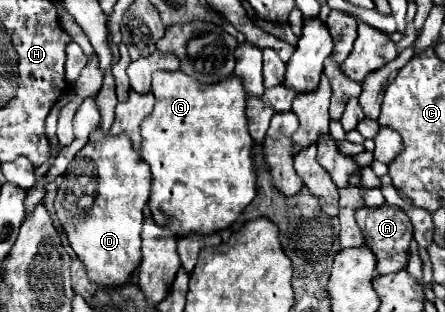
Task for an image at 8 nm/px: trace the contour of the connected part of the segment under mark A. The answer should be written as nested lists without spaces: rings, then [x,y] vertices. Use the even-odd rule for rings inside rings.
[[[380,205],[380,207],[360,207],[356,211],[356,219],[366,237],[366,245],[376,255],[378,273],[386,275],[402,271],[408,265],[408,247],[412,243],[412,231],[414,231],[414,225],[408,219],[408,215],[396,205]]]

